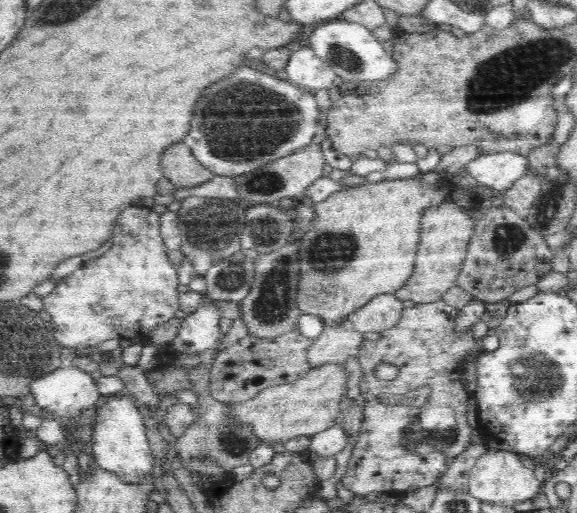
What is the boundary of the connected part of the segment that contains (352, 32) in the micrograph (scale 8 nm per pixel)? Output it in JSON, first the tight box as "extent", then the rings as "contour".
{"extent":[309,19,398,81],"contour":[[[343,19],[330,21],[322,27],[317,27],[309,36],[309,42],[314,53],[337,75],[338,81],[384,81],[393,77],[398,71],[396,58],[391,52],[384,50],[382,43],[369,29],[359,23],[350,23]]]}

